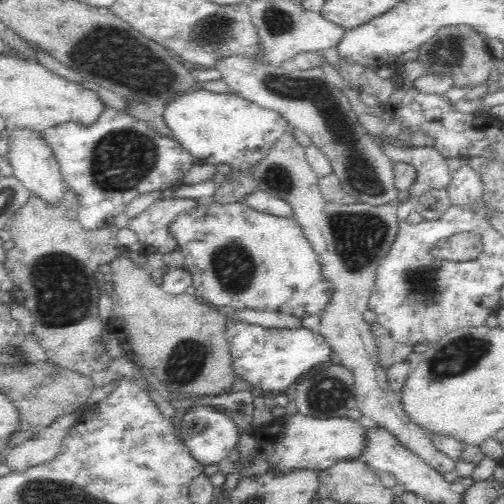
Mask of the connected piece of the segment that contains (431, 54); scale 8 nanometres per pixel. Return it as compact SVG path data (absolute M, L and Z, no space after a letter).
M467 25L442 27L416 51L418 51L416 62L424 67L426 74L447 76L452 81L453 88L462 88L462 90L486 86L488 76L496 66L495 57L488 46L488 39Z

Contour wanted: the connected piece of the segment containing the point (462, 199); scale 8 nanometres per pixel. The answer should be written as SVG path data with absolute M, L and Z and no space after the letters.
M470 162L460 166L447 184L451 204L458 205L470 202L483 194L483 182L478 172L473 170Z

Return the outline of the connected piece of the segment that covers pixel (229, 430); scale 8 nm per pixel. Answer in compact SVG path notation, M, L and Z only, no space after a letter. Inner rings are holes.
M212 405L195 406L177 422L180 439L189 446L190 452L198 461L207 465L216 465L224 460L238 446L239 432L237 422L218 411Z

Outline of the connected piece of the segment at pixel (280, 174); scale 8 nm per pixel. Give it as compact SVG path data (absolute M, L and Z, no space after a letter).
M288 125L265 158L247 171L248 177L256 183L258 189L292 203L296 222L303 227L306 238L316 248L324 274L333 282L335 292L329 305L320 314L318 328L339 355L339 364L352 373L355 408L360 410L363 418L390 432L406 450L417 454L440 473L452 477L454 459L431 443L425 429L406 413L400 396L390 387L386 368L379 361L375 333L364 317L364 313L370 309L369 300L378 267L400 234L401 222L396 217L397 203L373 205L357 200L354 204L344 204L342 212L322 212L326 210L327 202L319 191L317 176L304 154L306 149L296 138L296 127Z

